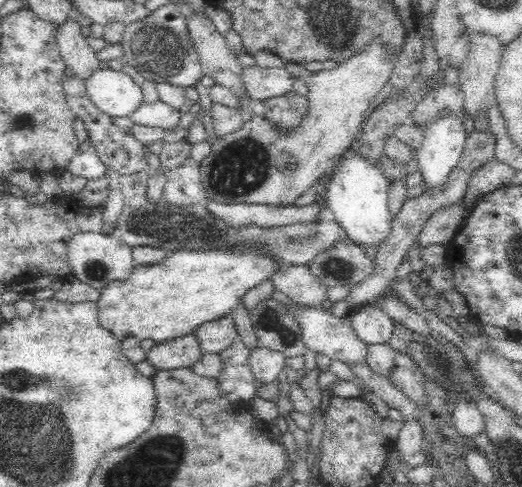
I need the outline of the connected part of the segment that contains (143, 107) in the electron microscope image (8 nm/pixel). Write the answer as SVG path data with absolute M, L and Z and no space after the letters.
M143 99L128 117L133 123L150 126L151 128L159 127L168 129L175 128L177 122L180 121L181 116L182 113L176 108L165 104L160 100L149 102Z

